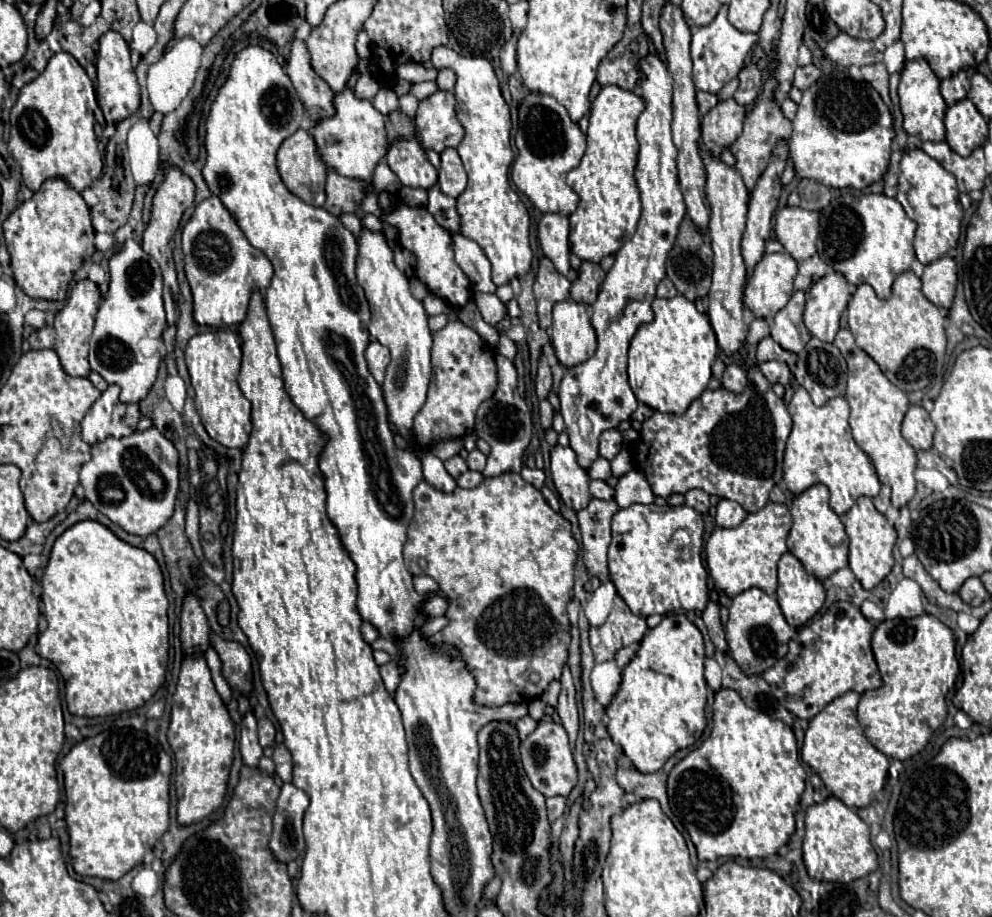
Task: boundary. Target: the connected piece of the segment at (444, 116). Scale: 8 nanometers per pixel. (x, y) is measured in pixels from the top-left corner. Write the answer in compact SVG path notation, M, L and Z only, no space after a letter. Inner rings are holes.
M437 91L427 99L419 101L415 115L417 143L423 149L441 153L447 147L457 147L465 135L463 125L455 115L453 91Z

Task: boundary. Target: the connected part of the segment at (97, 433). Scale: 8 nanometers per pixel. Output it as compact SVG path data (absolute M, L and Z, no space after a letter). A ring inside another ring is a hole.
M109 385L107 391L93 403L81 423L85 443L95 445L107 437L121 439L135 431L141 419L139 405L121 403L119 393L121 389L117 385Z

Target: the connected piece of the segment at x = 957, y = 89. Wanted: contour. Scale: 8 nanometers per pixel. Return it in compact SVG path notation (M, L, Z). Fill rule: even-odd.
M955 75L955 77L949 77L949 79L943 79L941 81L941 95L943 99L947 101L947 105L955 105L959 99L963 99L967 95L965 91L965 81L963 77Z

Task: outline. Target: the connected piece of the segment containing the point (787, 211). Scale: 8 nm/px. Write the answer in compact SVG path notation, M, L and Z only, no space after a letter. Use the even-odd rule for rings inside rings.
M787 205L775 215L775 235L785 251L797 263L803 263L817 253L819 213Z

